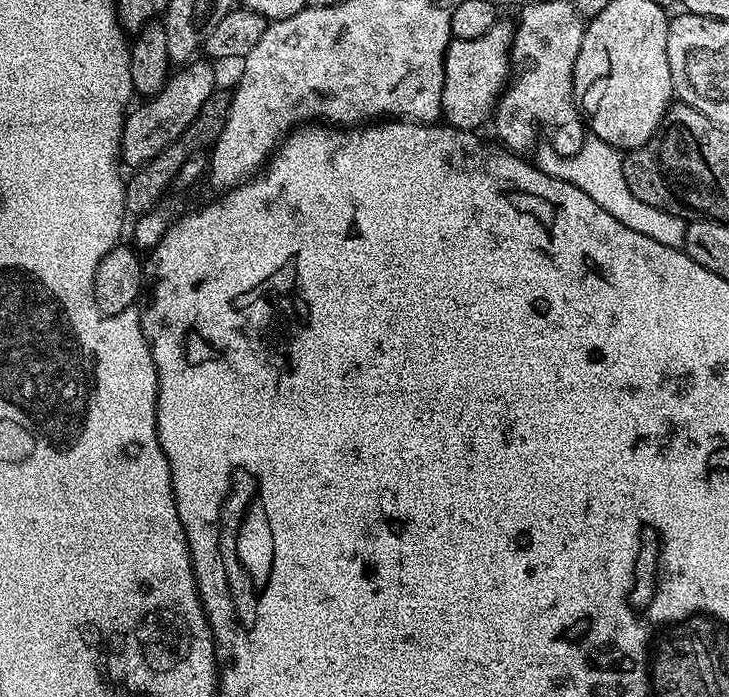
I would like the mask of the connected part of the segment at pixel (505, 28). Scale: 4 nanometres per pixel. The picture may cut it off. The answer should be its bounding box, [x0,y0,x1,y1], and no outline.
[442,22,512,132]

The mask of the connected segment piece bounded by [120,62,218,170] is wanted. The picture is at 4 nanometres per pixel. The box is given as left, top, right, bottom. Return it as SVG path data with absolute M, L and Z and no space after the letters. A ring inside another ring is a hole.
M193 62L173 71L168 84L141 108L133 107L126 120L126 131L120 141L120 158L129 169L139 170L162 154L199 117L206 102L217 91L216 72L211 63Z

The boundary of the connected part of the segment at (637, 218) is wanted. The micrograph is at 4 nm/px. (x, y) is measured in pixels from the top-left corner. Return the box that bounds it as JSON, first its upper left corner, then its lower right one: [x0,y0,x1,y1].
[534,138,689,249]

